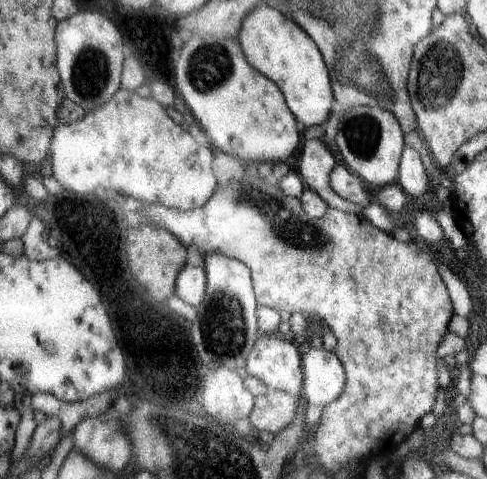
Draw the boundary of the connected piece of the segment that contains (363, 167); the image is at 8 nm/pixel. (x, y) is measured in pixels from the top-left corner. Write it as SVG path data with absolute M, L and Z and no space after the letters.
M379 105L354 106L346 109L339 118L338 133L332 143L338 158L346 167L360 175L363 183L373 187L394 184L397 181L399 163L405 146L404 132L395 115Z

